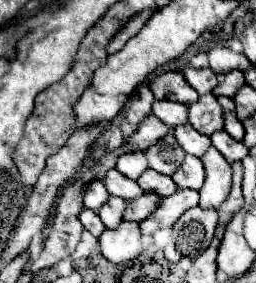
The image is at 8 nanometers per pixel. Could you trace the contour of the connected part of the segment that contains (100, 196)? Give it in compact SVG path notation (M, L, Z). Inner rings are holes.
M91 181L91 183L85 187L83 203L85 203L87 209L97 211L107 199L109 199L109 193L105 191L105 185L103 185L101 181Z

